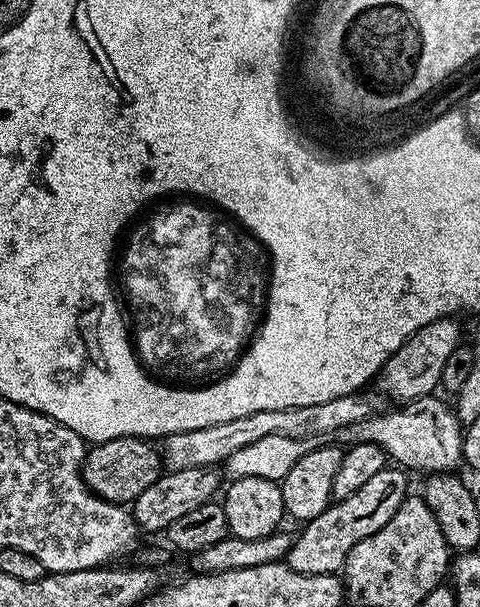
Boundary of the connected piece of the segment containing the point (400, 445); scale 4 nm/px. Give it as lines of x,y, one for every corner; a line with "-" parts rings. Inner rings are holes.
431,394
405,401
401,406
394,406
391,412
383,410
377,416
369,416
360,422
352,422
350,426
337,428
332,434
333,439
342,446
372,442
372,446
380,446
380,450
384,450
384,454
395,465
406,470
415,468
421,474
453,473
457,469
454,467
463,463
464,425
458,420
455,409
438,398

